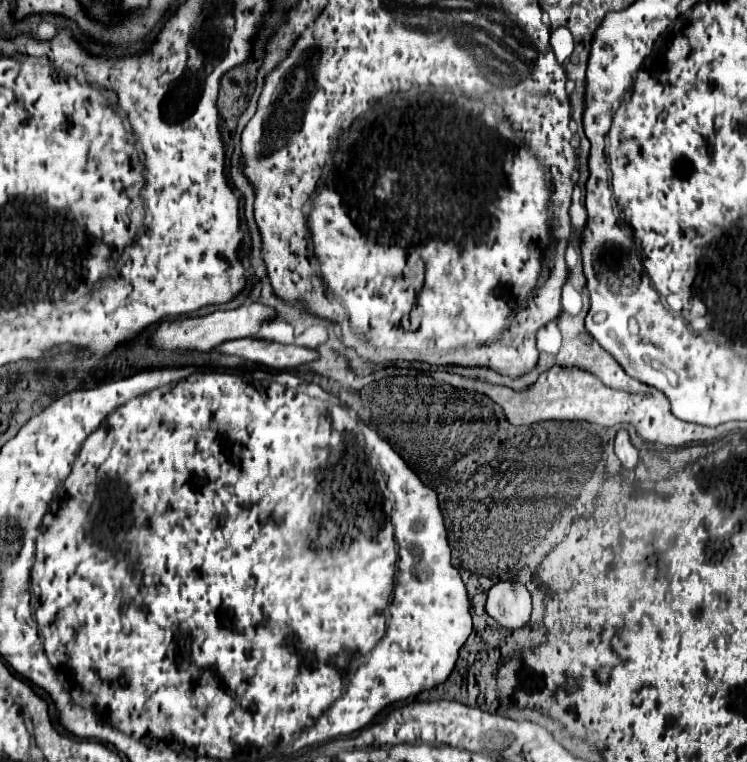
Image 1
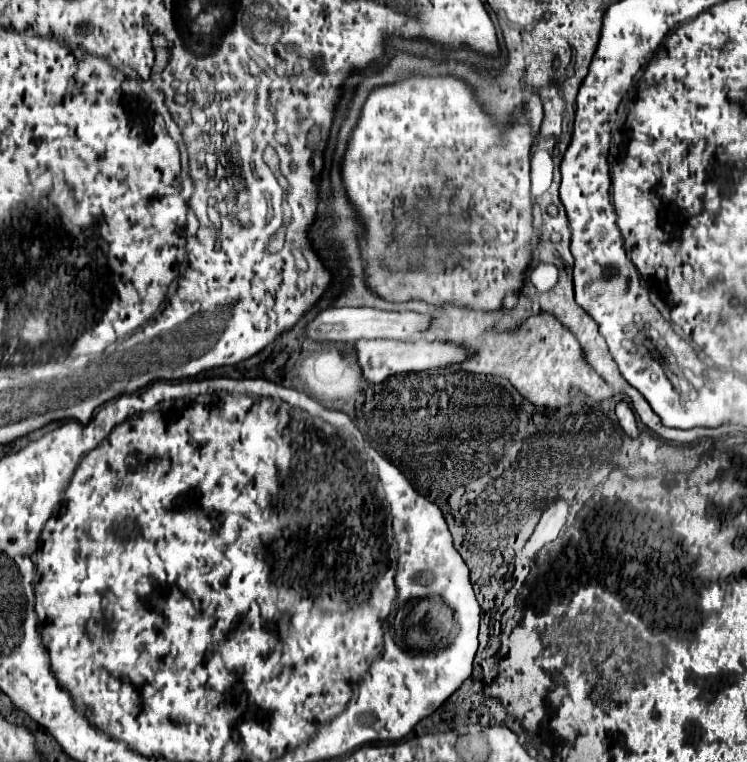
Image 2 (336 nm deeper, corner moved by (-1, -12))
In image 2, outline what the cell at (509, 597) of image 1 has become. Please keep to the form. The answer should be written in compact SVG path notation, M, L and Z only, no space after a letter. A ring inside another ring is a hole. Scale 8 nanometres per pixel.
M555 501L549 505L549 509L545 509L545 513L541 515L541 521L533 533L533 537L529 539L529 543L525 545L525 555L537 555L537 551L555 541L559 531L563 529L565 521L567 521L567 515L569 515L569 503L567 501Z

